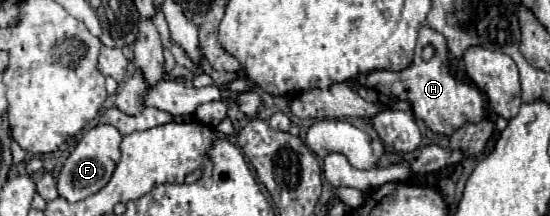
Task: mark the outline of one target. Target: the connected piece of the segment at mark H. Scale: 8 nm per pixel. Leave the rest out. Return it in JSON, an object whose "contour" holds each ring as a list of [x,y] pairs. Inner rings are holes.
{"contour":[[[422,25],[420,31],[418,31],[418,43],[416,43],[412,63],[402,71],[384,71],[384,69],[370,71],[368,77],[366,77],[366,87],[374,89],[374,91],[378,91],[382,95],[394,95],[398,99],[410,101],[414,105],[412,107],[414,117],[422,119],[426,123],[426,127],[432,129],[434,133],[452,135],[464,123],[468,123],[468,121],[476,123],[476,121],[486,117],[486,101],[484,101],[482,93],[474,85],[458,83],[450,75],[446,39],[438,31],[430,29],[428,25]],[[426,45],[432,45],[436,49],[436,53],[434,53],[434,57],[430,61],[420,59],[420,53],[422,53],[422,49]]]}

